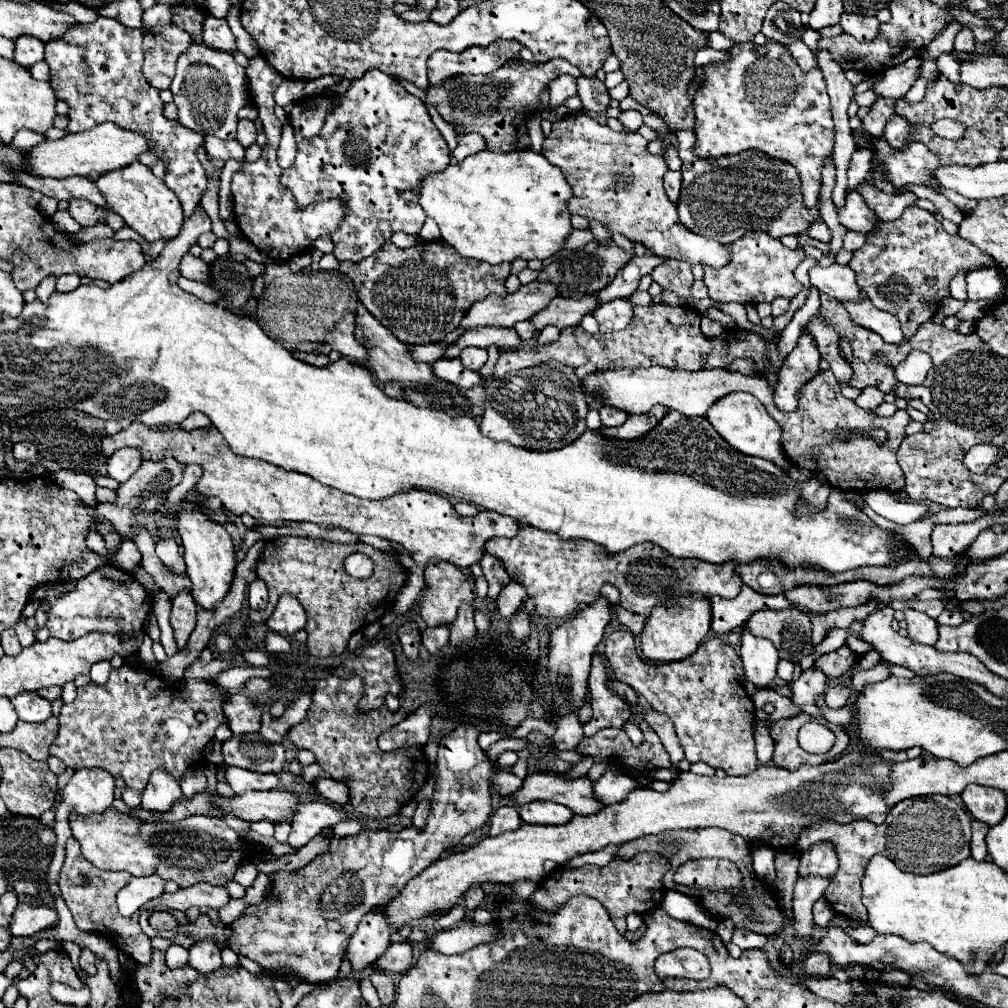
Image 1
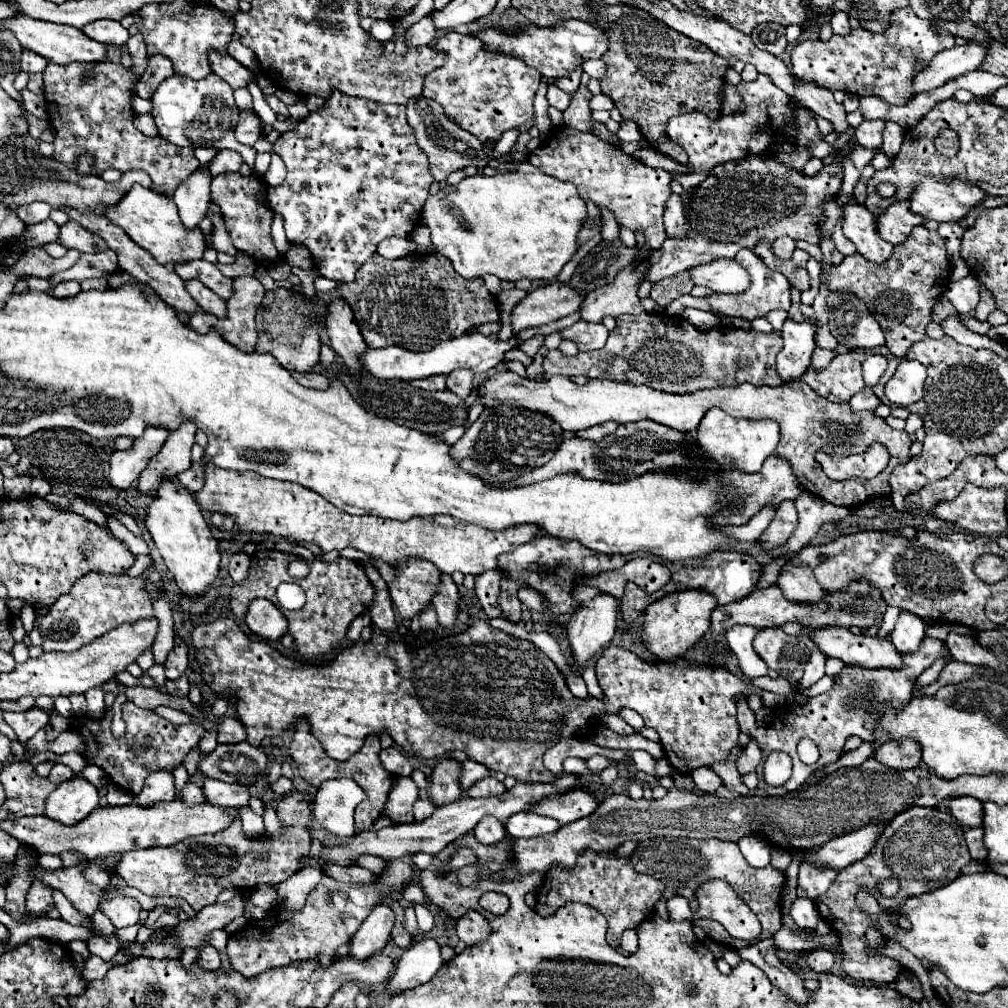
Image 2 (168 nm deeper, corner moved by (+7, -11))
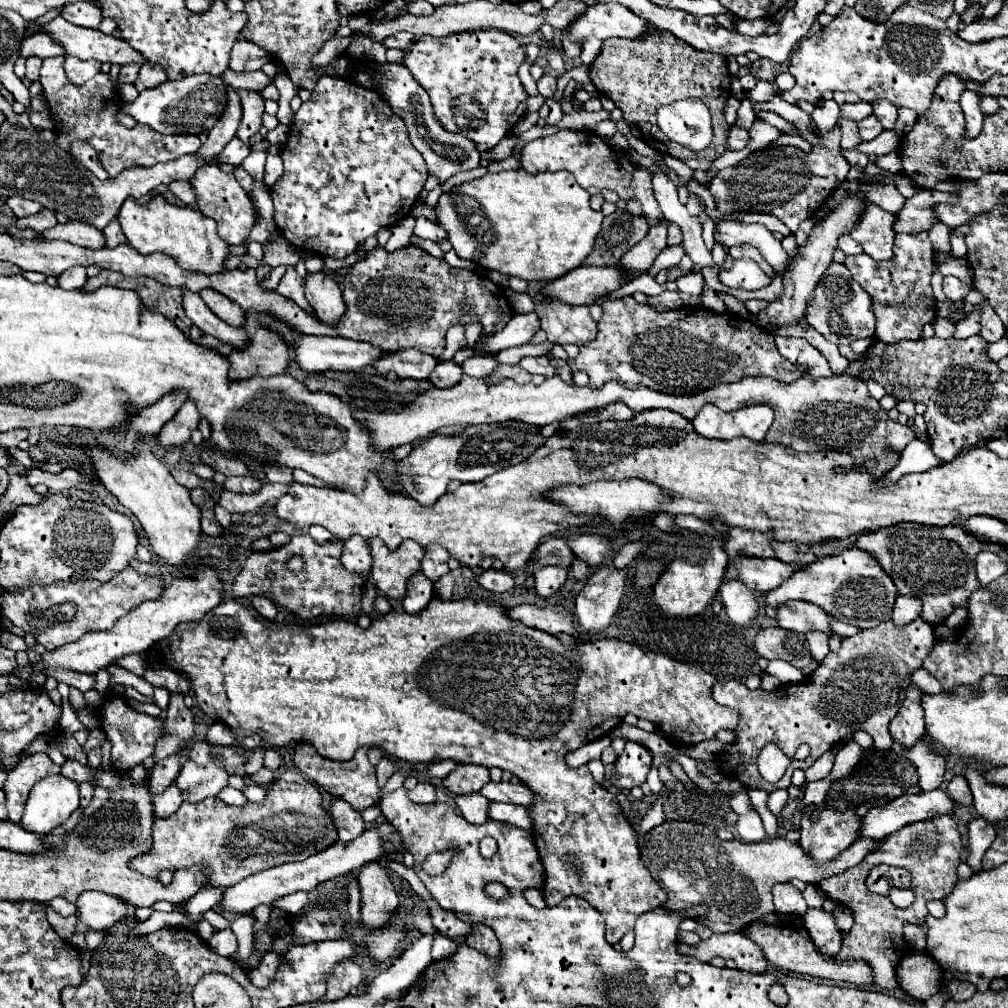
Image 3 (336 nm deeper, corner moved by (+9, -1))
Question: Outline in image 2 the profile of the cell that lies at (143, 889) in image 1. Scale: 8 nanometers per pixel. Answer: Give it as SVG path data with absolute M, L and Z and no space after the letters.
M114 897L110 901L102 901L100 909L106 913L106 917L110 917L112 925L116 929L120 927L128 927L128 925L136 925L138 917L140 917L140 903L134 897Z

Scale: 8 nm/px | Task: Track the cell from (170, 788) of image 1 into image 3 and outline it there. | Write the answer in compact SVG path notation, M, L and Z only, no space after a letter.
M168 755L166 759L158 761L158 765L152 769L152 777L148 779L150 793L160 795L164 789L172 785L178 773L180 773L180 755Z

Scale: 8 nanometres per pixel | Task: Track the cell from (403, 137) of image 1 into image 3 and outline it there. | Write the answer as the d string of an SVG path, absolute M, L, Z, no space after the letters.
M330 75L320 77L310 101L302 103L296 111L280 157L284 161L284 173L274 187L270 187L276 227L284 239L298 249L310 249L322 257L334 259L356 251L358 245L366 237L376 235L378 229L392 227L406 219L428 177L424 159L410 143L404 121L392 113L390 105L376 91Z

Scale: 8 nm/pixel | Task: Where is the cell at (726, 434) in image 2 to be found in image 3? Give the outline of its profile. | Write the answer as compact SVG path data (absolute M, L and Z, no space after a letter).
M706 405L692 421L694 431L706 439L734 439L748 437L750 441L764 441L764 433L774 421L768 405L750 405L726 413L716 405Z

